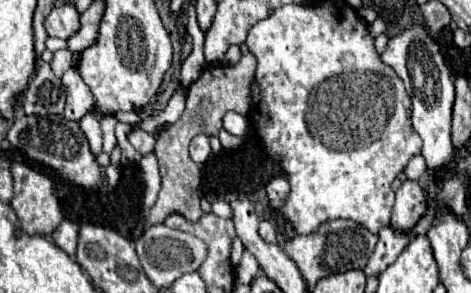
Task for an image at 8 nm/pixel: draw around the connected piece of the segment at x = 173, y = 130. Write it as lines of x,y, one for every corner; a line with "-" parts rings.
251,53
243,55
237,65
217,65
203,69
201,77
189,87
187,107
181,119
171,125
155,143
155,155
159,159
159,173
161,173
161,191
157,195
155,205
147,215
147,225
161,225
171,213
179,213
189,223
197,223
203,215
199,185
201,185
201,171
189,159
189,143
195,135
205,133
207,137
219,135
221,119
229,109
249,109
249,85
255,75
255,59

